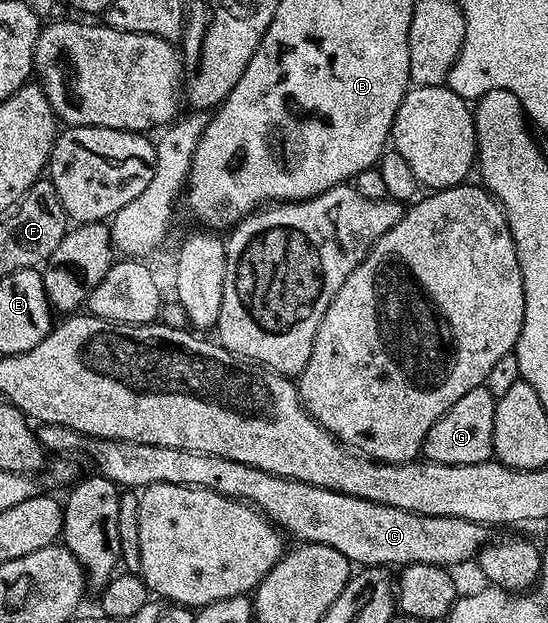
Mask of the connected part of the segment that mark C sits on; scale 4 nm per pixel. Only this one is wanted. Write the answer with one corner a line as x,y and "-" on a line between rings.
46,424
39,429
40,443
52,454
76,454
88,452
96,463
95,471
118,485
121,489
143,490
155,484
173,484
187,488
214,490
231,500
242,500
251,504
258,512
263,512
281,533
290,535
296,542
325,544
334,546
353,565
379,568
381,566
403,566
406,564
437,564
440,568
455,569
455,564
464,564
468,559
479,557
481,548
489,543
489,529
478,522
466,518
446,518
445,516
423,516
410,510
370,502
350,494
335,492
329,488
319,488
306,482
282,478
242,462
230,462
230,458
218,458
218,454
202,454
202,450
182,450
178,446
158,446
157,444
135,444
129,440
101,440
83,436
81,432
70,430
61,424

